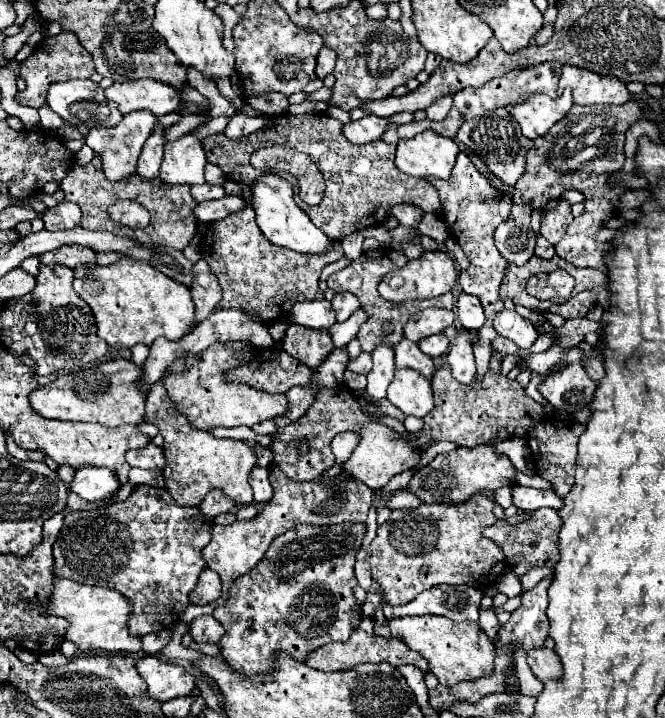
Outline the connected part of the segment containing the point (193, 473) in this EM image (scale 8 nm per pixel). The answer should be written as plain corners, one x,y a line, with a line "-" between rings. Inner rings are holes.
162,381
152,385
148,397
146,397
146,423
154,423
160,429
160,435
164,437
164,457
166,467
162,469
164,475
164,489
170,493
170,497
176,501
176,505
184,507
198,507
208,491
220,489
226,497
236,501
238,505
252,503
252,489
248,485
248,473
256,465
254,451
234,439
218,439
208,431
194,429
178,411
174,411
166,389
162,387

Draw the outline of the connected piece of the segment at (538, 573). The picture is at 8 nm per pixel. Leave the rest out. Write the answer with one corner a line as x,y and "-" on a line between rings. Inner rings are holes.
532,567
528,573
521,578
522,591
528,591
544,577
550,577
552,575
552,569
548,567

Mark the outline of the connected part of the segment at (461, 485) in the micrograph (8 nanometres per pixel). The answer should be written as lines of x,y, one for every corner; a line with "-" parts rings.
476,445
472,449
458,447
452,453
436,455
422,471
418,471
404,491
414,493
422,503
448,503
448,501
466,501
478,489
500,489
504,485
514,485
516,469
506,455
496,453
490,445

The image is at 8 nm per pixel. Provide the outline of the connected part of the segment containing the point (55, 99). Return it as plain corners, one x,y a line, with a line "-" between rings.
76,79
76,81
64,81
50,85
48,89
48,107
58,113
62,119
66,119
72,125
86,125
88,129
100,125
100,127
114,127
124,117
114,101
108,101
104,89
98,83
92,83
90,79

